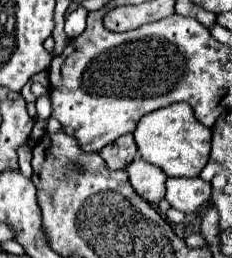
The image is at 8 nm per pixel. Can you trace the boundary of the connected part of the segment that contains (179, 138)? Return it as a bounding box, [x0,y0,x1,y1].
[135,103,211,177]

